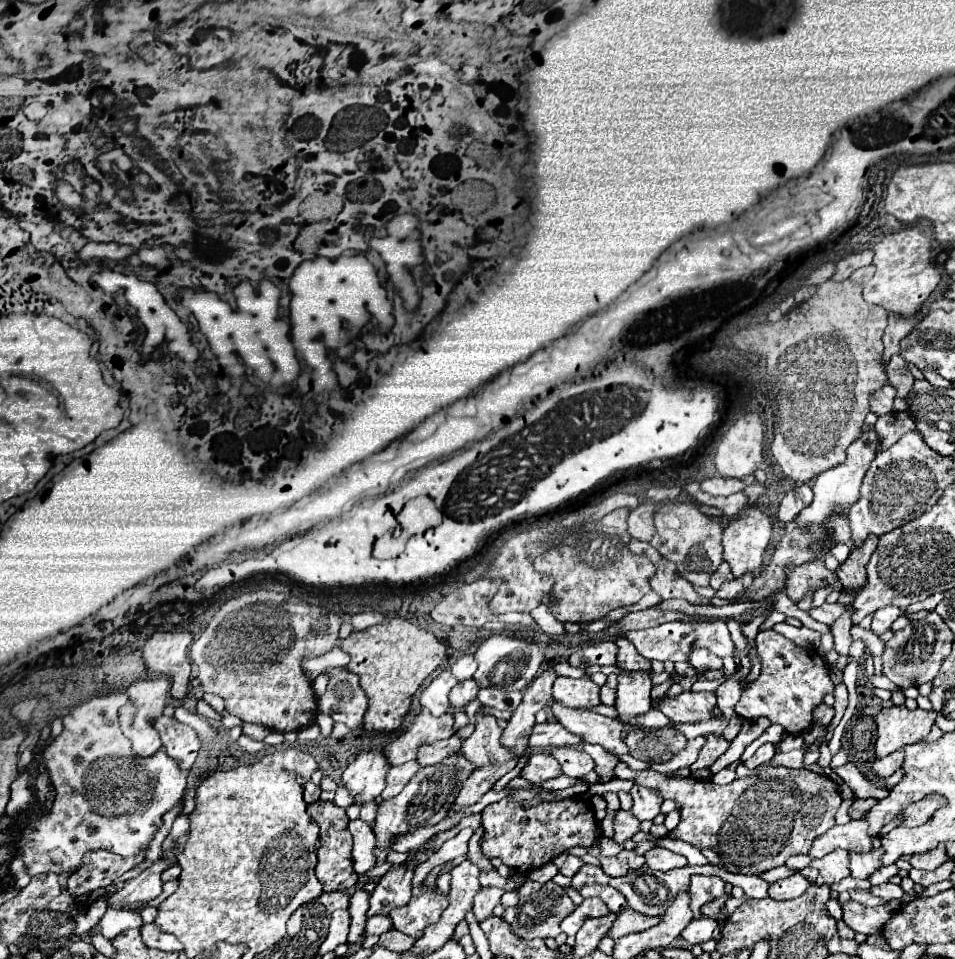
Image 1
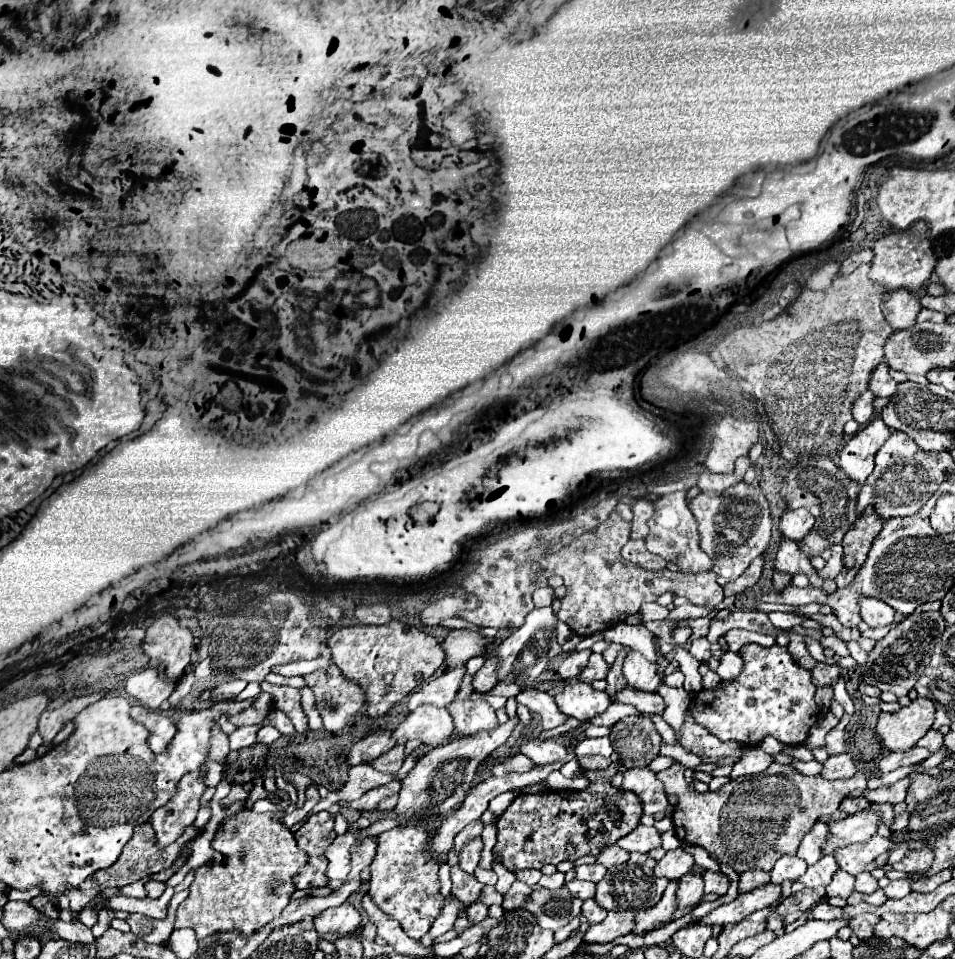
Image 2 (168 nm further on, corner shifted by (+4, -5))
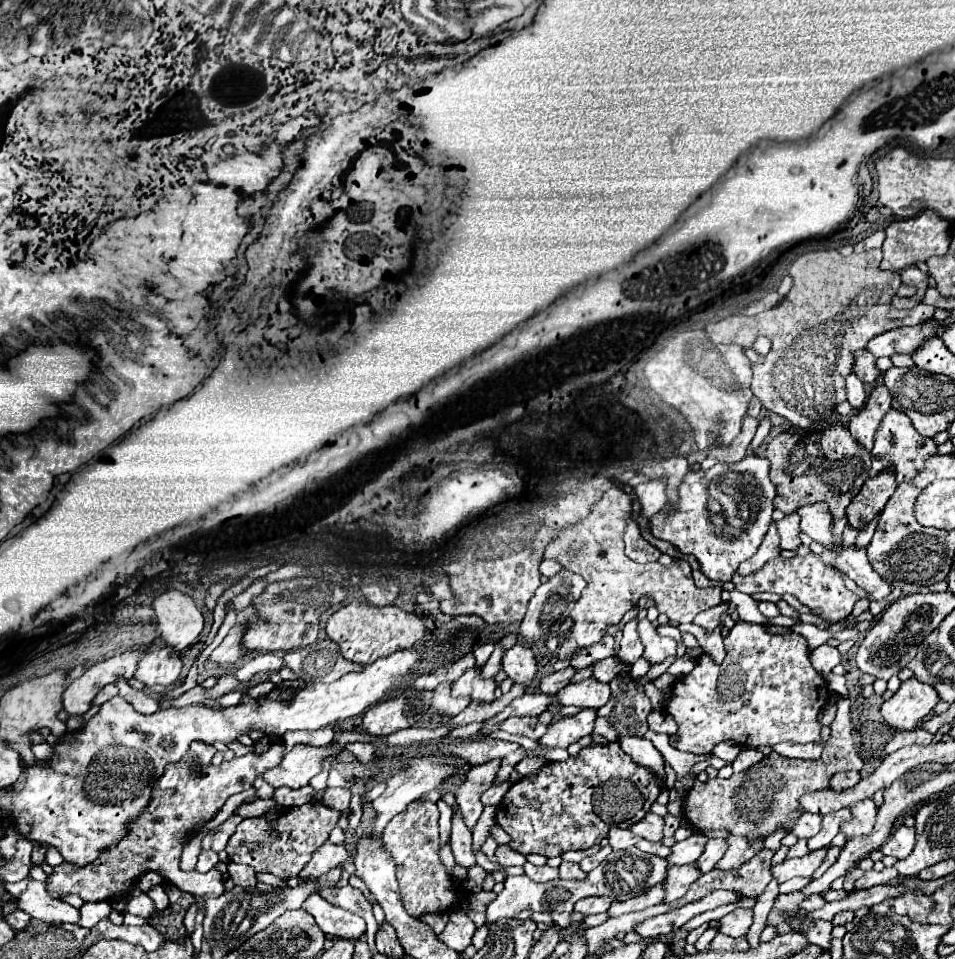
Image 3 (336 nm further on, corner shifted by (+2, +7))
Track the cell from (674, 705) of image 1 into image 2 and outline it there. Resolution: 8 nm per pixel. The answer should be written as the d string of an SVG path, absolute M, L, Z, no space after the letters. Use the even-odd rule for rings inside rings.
M626 685L626 689L622 689L622 691L618 691L614 695L614 701L618 701L618 703L630 703L640 713L646 713L646 715L650 715L650 713L662 713L664 711L664 703L662 703L662 699L656 693L636 691L634 687L628 687L628 685Z

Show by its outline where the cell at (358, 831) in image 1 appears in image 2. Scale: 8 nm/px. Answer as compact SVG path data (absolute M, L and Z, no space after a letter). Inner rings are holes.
M382 818L373 823L366 831L354 831L354 833L344 833L340 837L336 837L324 851L326 859L328 859L328 869L326 869L326 877L328 879L346 879L348 871L350 871L350 847L356 843L356 839L364 839L368 836L377 836L380 831L388 831L398 826L398 821L394 818Z

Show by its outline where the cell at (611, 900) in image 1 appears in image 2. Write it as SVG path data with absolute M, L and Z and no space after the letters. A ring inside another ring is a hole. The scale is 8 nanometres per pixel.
M572 879L566 883L568 891L572 893L572 897L578 897L578 899L592 899L594 897L594 891L596 891L596 885L590 883L590 881L578 881L578 879Z

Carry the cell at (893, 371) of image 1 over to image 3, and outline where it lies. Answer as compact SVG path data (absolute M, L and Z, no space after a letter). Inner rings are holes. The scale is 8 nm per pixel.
M860 351L856 353L856 363L854 363L854 373L862 379L864 385L874 385L880 377L882 371L876 367L876 355L870 355L870 351Z

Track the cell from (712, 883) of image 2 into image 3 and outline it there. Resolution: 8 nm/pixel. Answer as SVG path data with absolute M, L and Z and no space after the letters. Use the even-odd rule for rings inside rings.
M728 835L726 837L726 853L724 857L716 863L716 869L738 869L742 867L742 863L746 863L752 855L756 855L762 847L762 839L756 839L752 843L748 843L742 837L734 837Z

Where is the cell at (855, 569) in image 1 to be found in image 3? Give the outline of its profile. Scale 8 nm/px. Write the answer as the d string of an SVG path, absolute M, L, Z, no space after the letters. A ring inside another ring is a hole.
M884 471L882 475L874 479L866 479L860 493L852 499L852 503L846 509L848 527L850 529L864 529L886 505L886 501L896 491L898 483L890 471Z

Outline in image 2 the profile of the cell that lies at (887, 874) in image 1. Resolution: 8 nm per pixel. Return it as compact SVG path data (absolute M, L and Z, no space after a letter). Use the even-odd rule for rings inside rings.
M868 871L856 875L854 891L860 891L860 893L874 893L876 889L878 889L878 881L876 881Z

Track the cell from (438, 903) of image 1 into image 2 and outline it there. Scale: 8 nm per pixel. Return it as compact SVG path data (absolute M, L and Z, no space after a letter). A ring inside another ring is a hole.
M422 823L384 831L376 839L378 853L368 867L370 897L384 913L396 919L412 939L422 939L422 935L432 927L434 919L440 915L440 909L444 905L438 881L438 859L424 855L428 839L430 831L422 827Z

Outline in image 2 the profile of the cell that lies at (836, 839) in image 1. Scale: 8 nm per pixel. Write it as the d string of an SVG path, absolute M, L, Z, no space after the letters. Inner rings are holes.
M818 821L818 823L812 827L812 831L808 831L808 835L804 835L804 839L802 839L800 847L798 847L798 857L804 859L808 865L816 863L816 861L822 857L820 847L822 847L822 843L826 841L826 835L828 835L826 823Z

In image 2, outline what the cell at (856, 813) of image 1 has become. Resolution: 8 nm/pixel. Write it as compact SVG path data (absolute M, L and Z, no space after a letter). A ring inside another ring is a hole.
M846 797L846 799L842 799L842 803L840 803L840 811L852 815L852 813L862 811L862 809L868 807L868 805L870 805L870 803L868 803L864 797Z

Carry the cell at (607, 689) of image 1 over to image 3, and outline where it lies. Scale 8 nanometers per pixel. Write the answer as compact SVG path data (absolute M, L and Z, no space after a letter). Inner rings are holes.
M632 619L622 629L622 641L620 641L620 649L618 649L618 659L622 663L632 665L634 661L640 659L642 651L644 651L644 647L642 647L638 631L636 631L636 619Z

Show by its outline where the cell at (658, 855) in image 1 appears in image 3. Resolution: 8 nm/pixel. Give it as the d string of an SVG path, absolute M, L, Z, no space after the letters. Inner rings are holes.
M694 833L694 835L688 837L686 841L676 843L676 845L672 847L672 853L666 857L666 861L668 861L670 865L692 865L692 863L698 859L698 855L702 855L706 841L708 841L706 835Z

